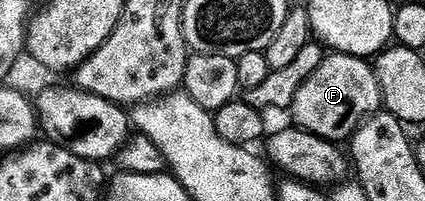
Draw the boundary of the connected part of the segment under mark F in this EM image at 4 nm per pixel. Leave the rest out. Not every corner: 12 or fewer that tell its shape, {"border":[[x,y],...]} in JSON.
{"border":[[324,56],[289,110],[294,124],[346,142],[380,112],[370,60]]}

